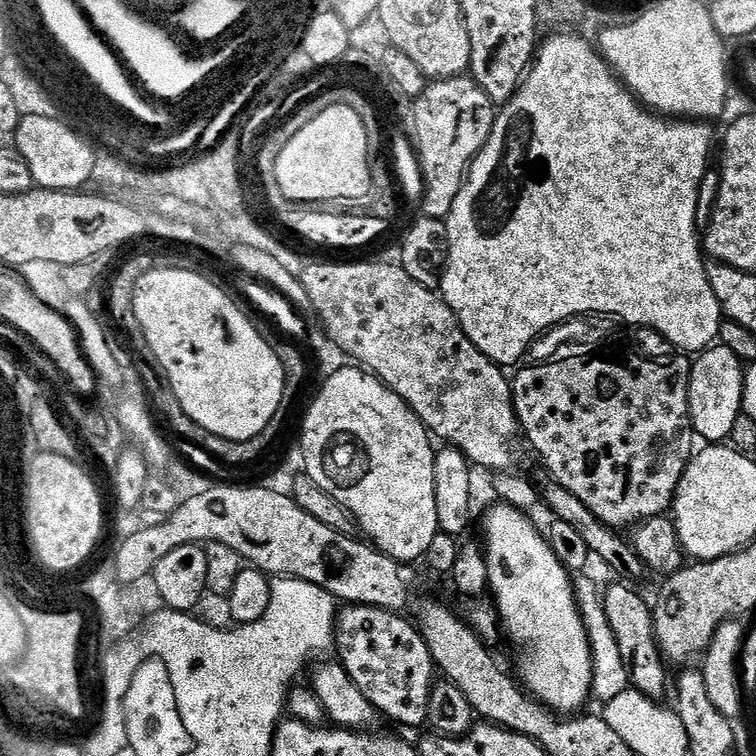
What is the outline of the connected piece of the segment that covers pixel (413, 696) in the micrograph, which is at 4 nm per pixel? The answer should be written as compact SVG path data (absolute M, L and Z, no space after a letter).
M349 603L339 609L336 617L335 647L340 648L339 663L354 678L354 686L366 694L377 713L389 716L404 726L424 726L427 723L432 686L436 682L436 667L429 646L419 629L404 618L399 611L376 608L374 605Z

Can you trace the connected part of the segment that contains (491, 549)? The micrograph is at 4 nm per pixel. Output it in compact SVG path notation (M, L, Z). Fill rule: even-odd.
M503 502L494 504L484 516L483 547L488 557L488 588L496 599L494 608L503 631L518 647L524 648L516 660L519 683L555 713L579 713L583 709L580 707L592 696L592 651L578 607L573 577L555 556L545 533L539 532L523 511Z

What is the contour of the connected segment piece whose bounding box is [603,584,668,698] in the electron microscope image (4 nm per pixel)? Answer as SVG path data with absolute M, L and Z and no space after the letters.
M612 584L603 593L606 606L606 618L610 618L610 630L614 630L614 638L618 638L618 651L622 653L622 662L630 673L630 684L642 695L660 698L664 687L668 684L666 661L656 643L656 626L654 612L648 604L632 588L624 584Z

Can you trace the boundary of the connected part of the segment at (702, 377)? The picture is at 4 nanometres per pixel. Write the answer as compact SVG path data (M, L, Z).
M713 346L704 349L691 361L692 373L688 379L688 405L692 415L692 431L704 442L724 442L729 439L734 430L734 422L742 415L743 406L743 380L745 365L736 356L733 349L723 346Z

